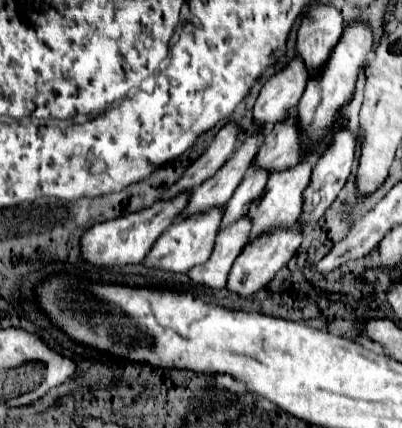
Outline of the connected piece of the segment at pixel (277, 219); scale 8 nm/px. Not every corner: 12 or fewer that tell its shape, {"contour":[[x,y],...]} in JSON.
{"contour":[[313,164],[269,176],[249,210],[255,230],[297,222]]}

